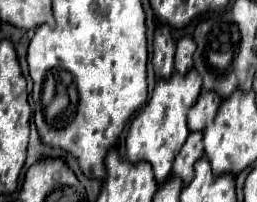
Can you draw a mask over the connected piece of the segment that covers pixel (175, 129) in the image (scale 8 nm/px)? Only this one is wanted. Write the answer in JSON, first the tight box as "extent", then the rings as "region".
{"extent":[126,69,202,185],"region":[[[194,69],[188,75],[172,73],[172,77],[160,79],[156,83],[150,101],[130,121],[130,127],[126,133],[128,161],[130,163],[148,161],[152,165],[154,175],[160,185],[170,177],[174,157],[178,155],[178,149],[182,149],[182,145],[190,133],[186,127],[186,119],[188,119],[190,107],[196,103],[198,95],[200,95],[200,87],[202,87],[202,79],[198,77],[198,73]]]}

